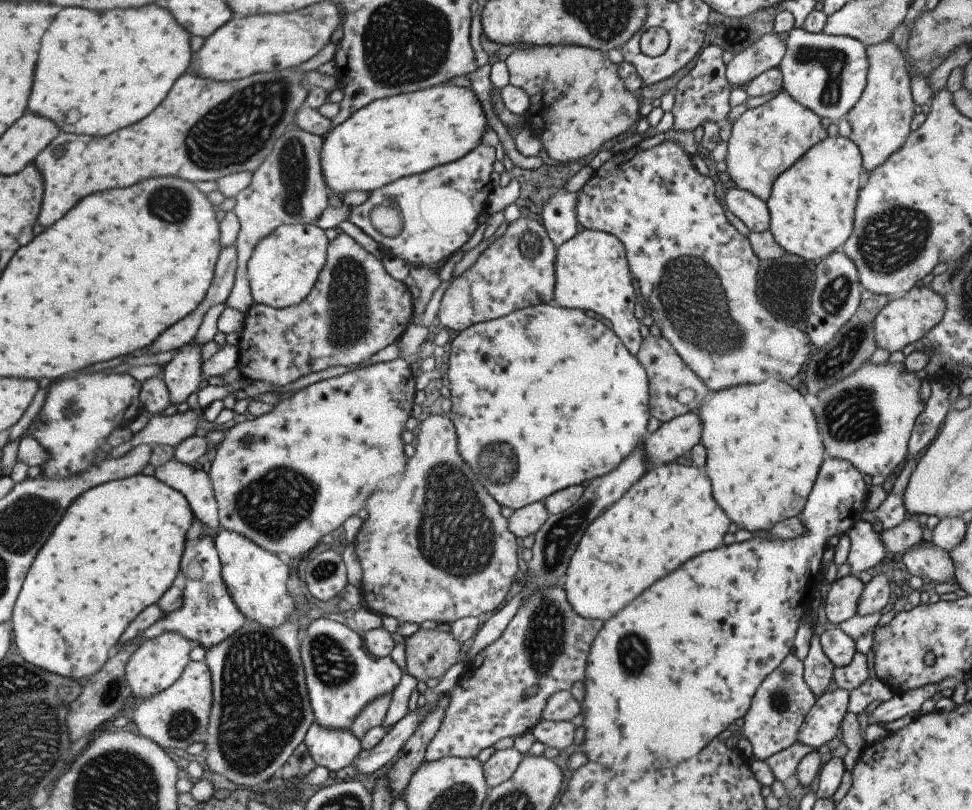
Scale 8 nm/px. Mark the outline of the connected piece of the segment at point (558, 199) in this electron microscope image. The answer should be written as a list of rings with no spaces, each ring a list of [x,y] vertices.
[[[561,190],[543,204],[540,222],[555,249],[577,233],[575,214],[577,200],[578,192]]]

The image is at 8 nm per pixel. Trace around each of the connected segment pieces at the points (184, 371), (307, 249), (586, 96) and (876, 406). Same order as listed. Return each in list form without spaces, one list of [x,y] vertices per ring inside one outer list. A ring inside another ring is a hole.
[[[186,344],[177,349],[173,358],[162,365],[161,376],[169,394],[169,404],[185,402],[191,392],[196,392],[201,382],[201,345]]]
[[[279,225],[261,238],[246,264],[246,278],[252,302],[274,309],[299,304],[311,292],[326,259],[328,240],[317,225]]]
[[[575,44],[531,46],[515,49],[504,63],[508,72],[505,82],[511,83],[515,88],[522,88],[529,96],[529,106],[523,112],[522,124],[527,124],[527,128],[540,140],[540,146],[549,158],[557,162],[579,161],[579,158],[589,156],[608,140],[627,135],[639,120],[637,99],[623,86],[617,74],[618,65],[608,59],[607,52]]]
[[[866,361],[857,367],[857,370],[853,370],[849,376],[823,388],[815,396],[817,403],[811,410],[813,410],[815,422],[819,424],[817,430],[819,430],[821,444],[825,448],[825,456],[849,462],[855,470],[871,478],[871,485],[884,486],[893,468],[904,460],[915,418],[924,409],[919,394],[921,381],[915,377],[913,372],[907,372],[900,362],[869,364]]]

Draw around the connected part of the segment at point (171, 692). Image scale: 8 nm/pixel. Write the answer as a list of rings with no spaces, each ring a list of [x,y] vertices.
[[[189,661],[181,676],[159,694],[153,694],[137,704],[128,716],[135,723],[139,735],[148,738],[161,748],[182,748],[205,742],[209,710],[211,710],[211,676],[204,661]]]

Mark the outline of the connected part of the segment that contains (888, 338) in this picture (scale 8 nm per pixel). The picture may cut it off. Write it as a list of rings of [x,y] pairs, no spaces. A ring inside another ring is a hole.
[[[929,287],[910,288],[899,299],[889,301],[875,316],[873,320],[875,346],[891,354],[895,350],[905,348],[910,342],[919,342],[943,318],[943,314],[945,314],[945,302],[942,295]]]

